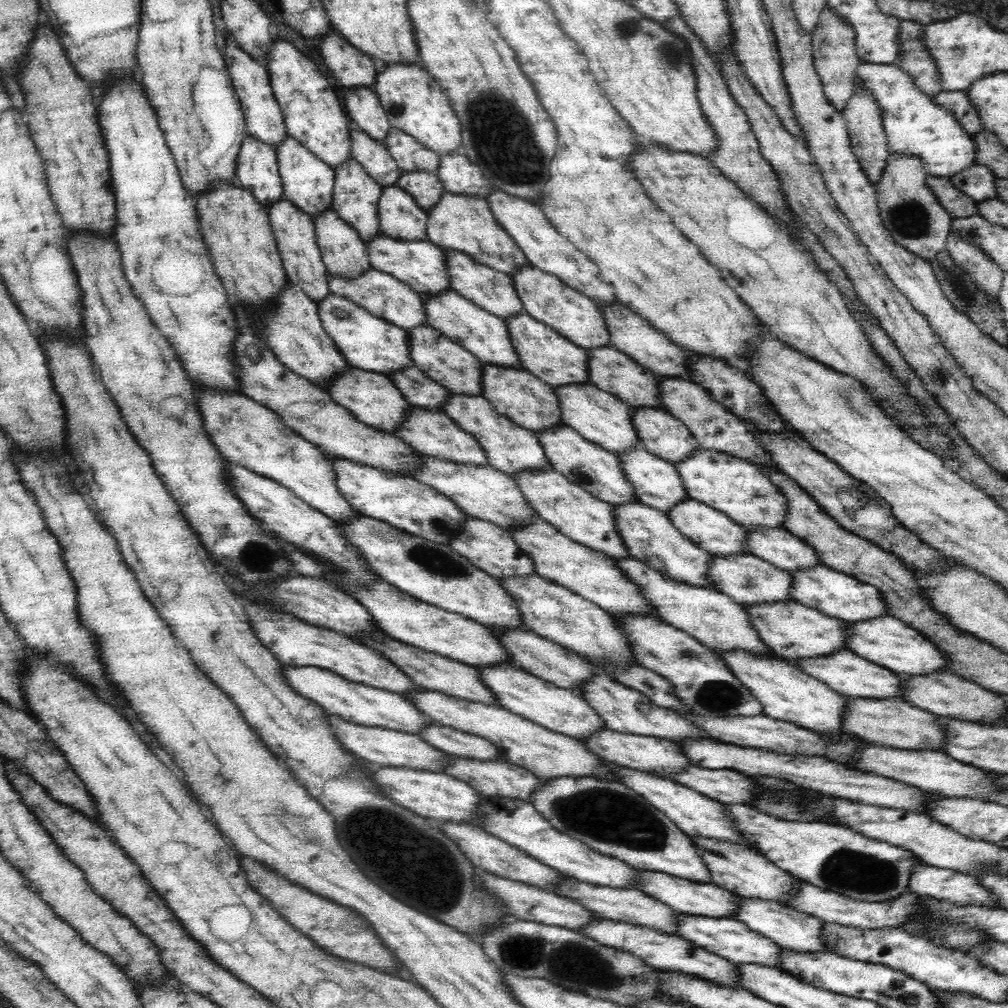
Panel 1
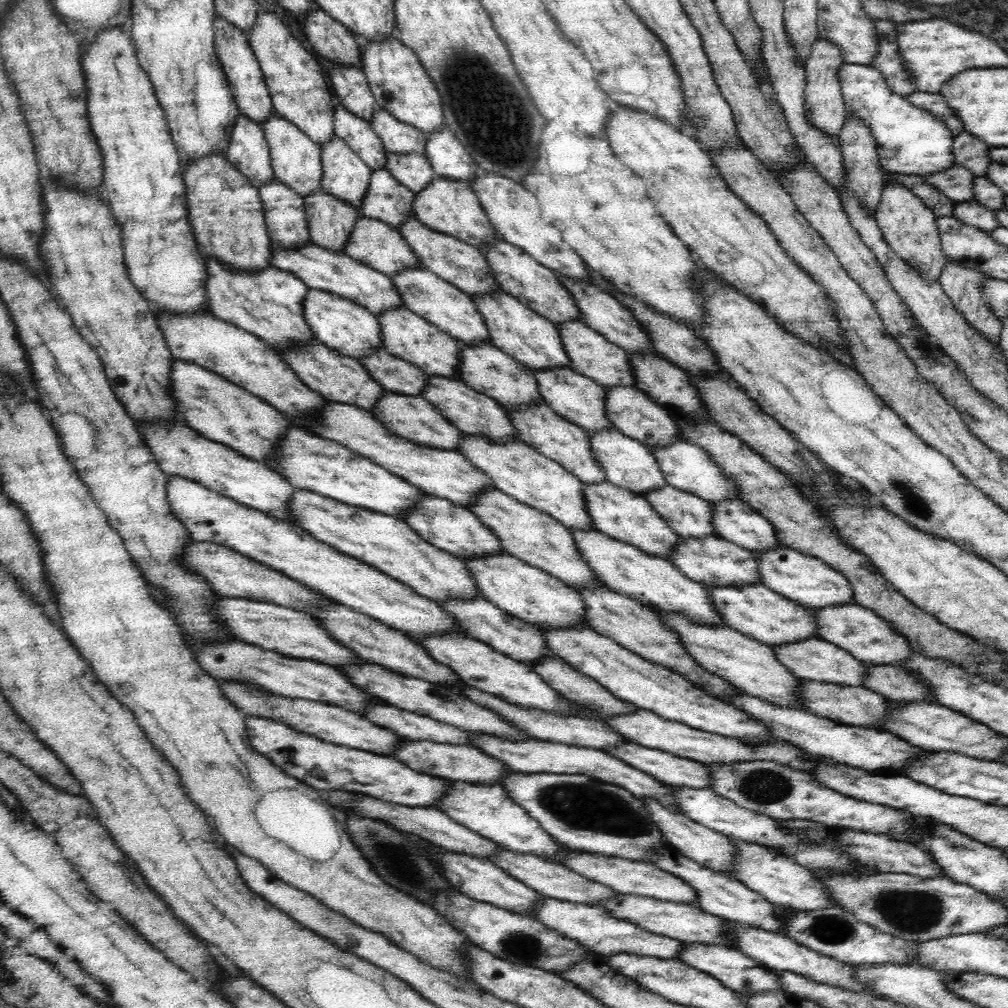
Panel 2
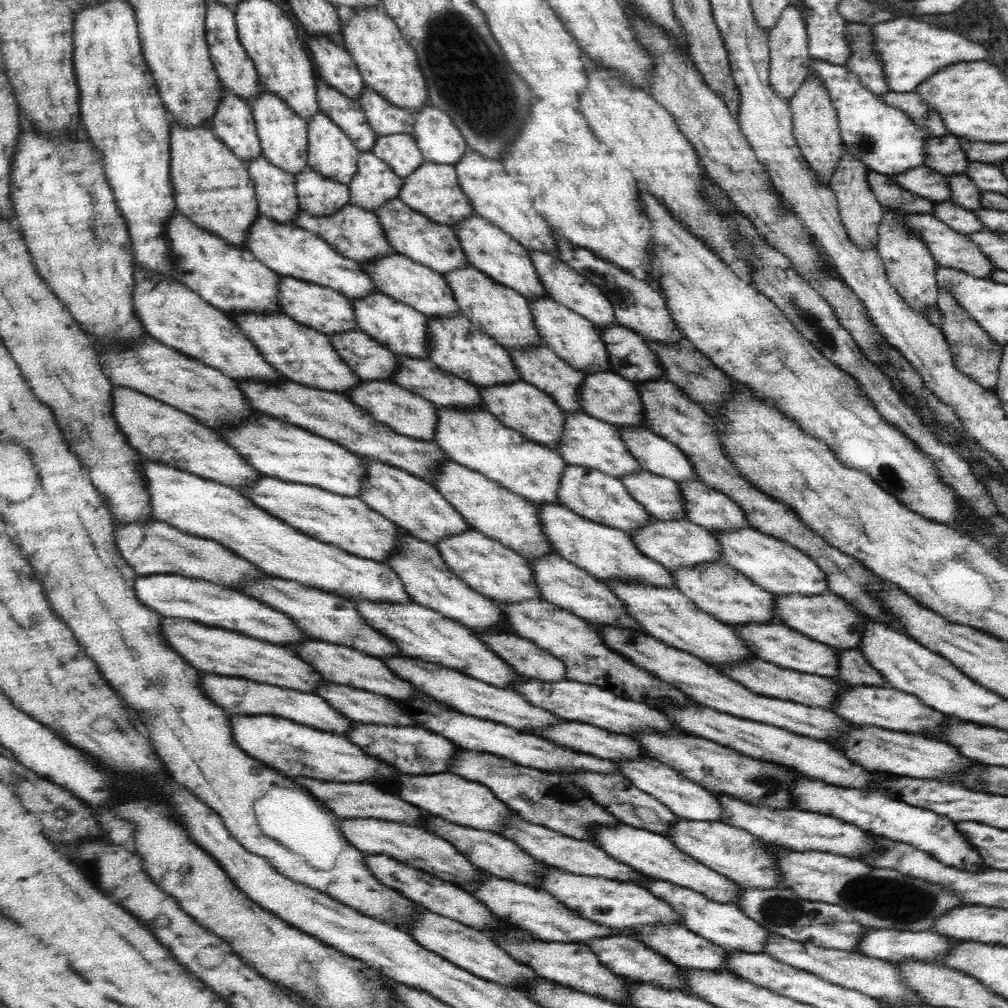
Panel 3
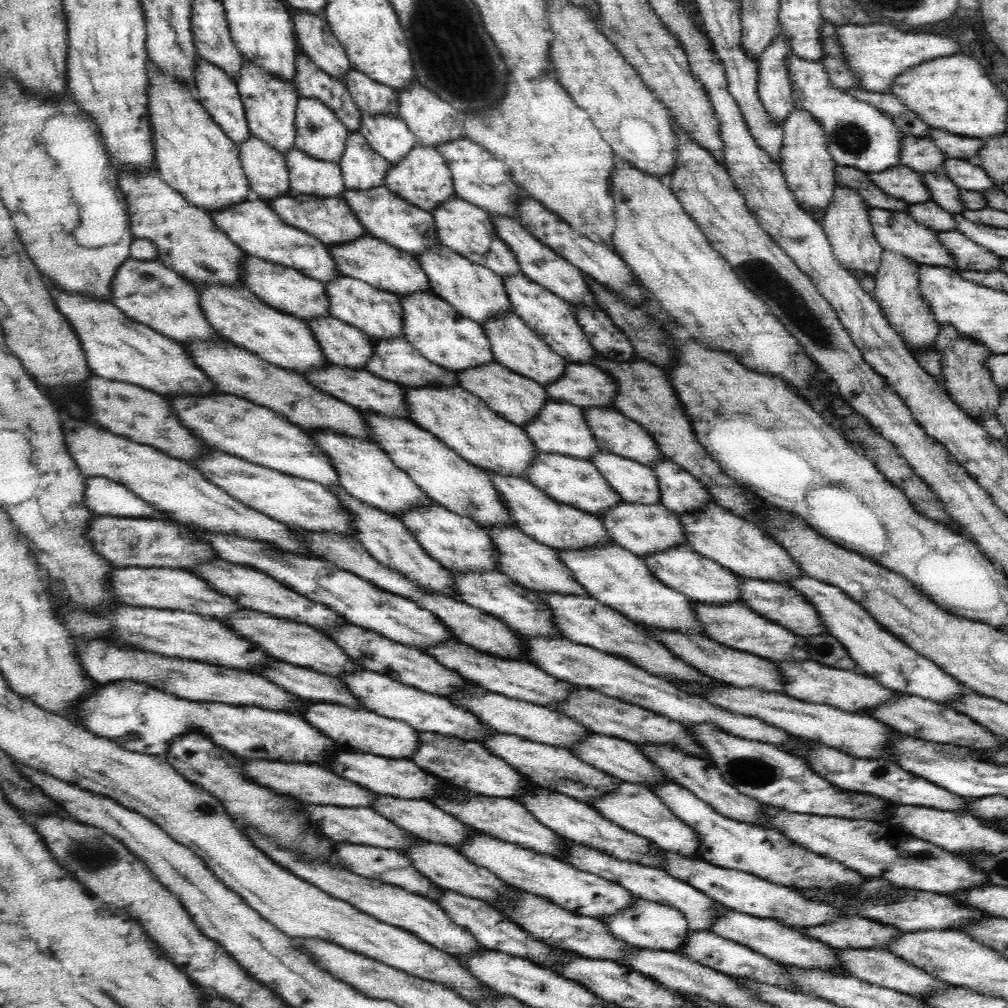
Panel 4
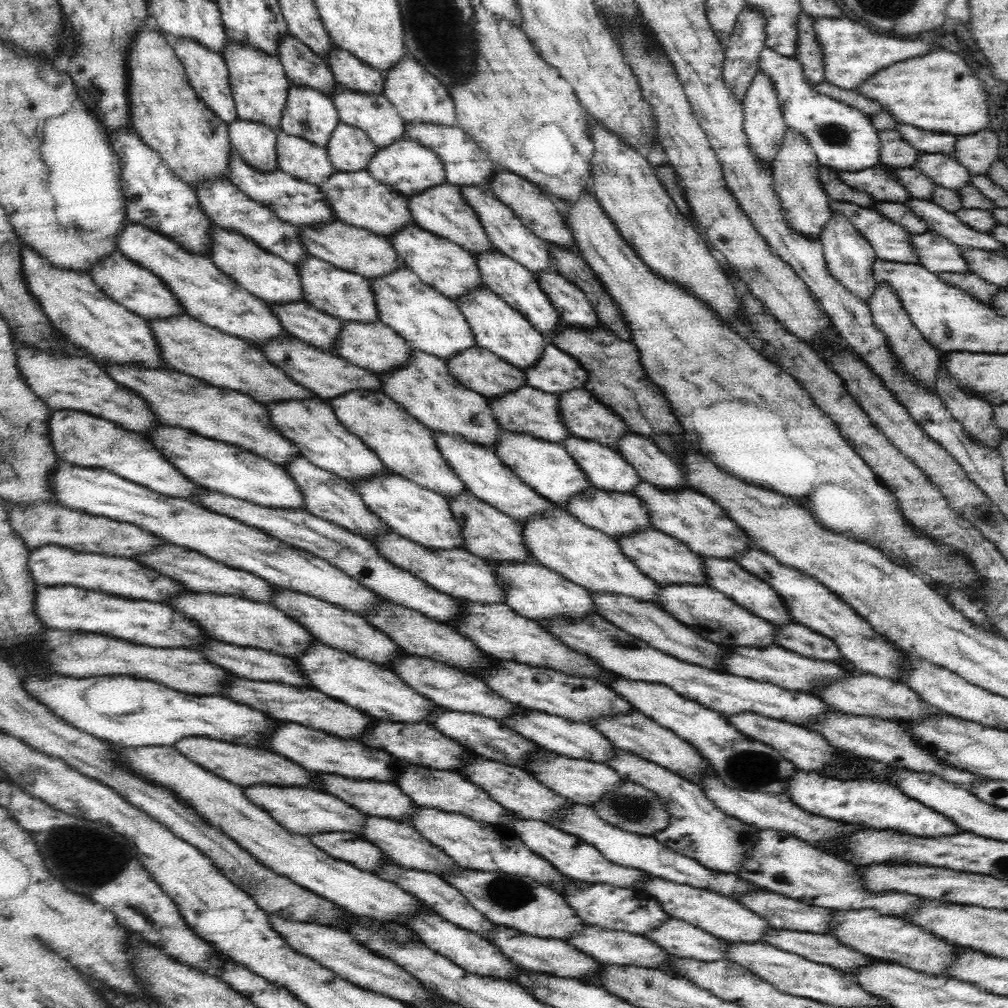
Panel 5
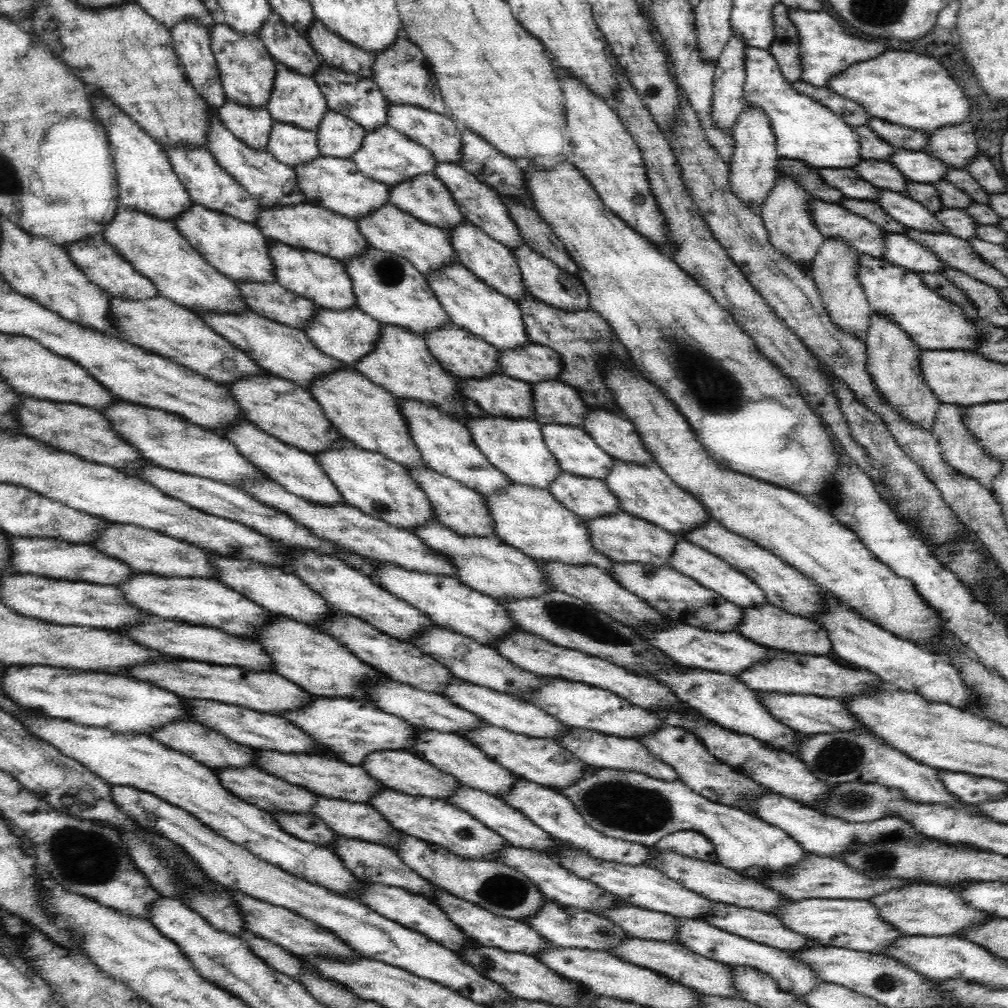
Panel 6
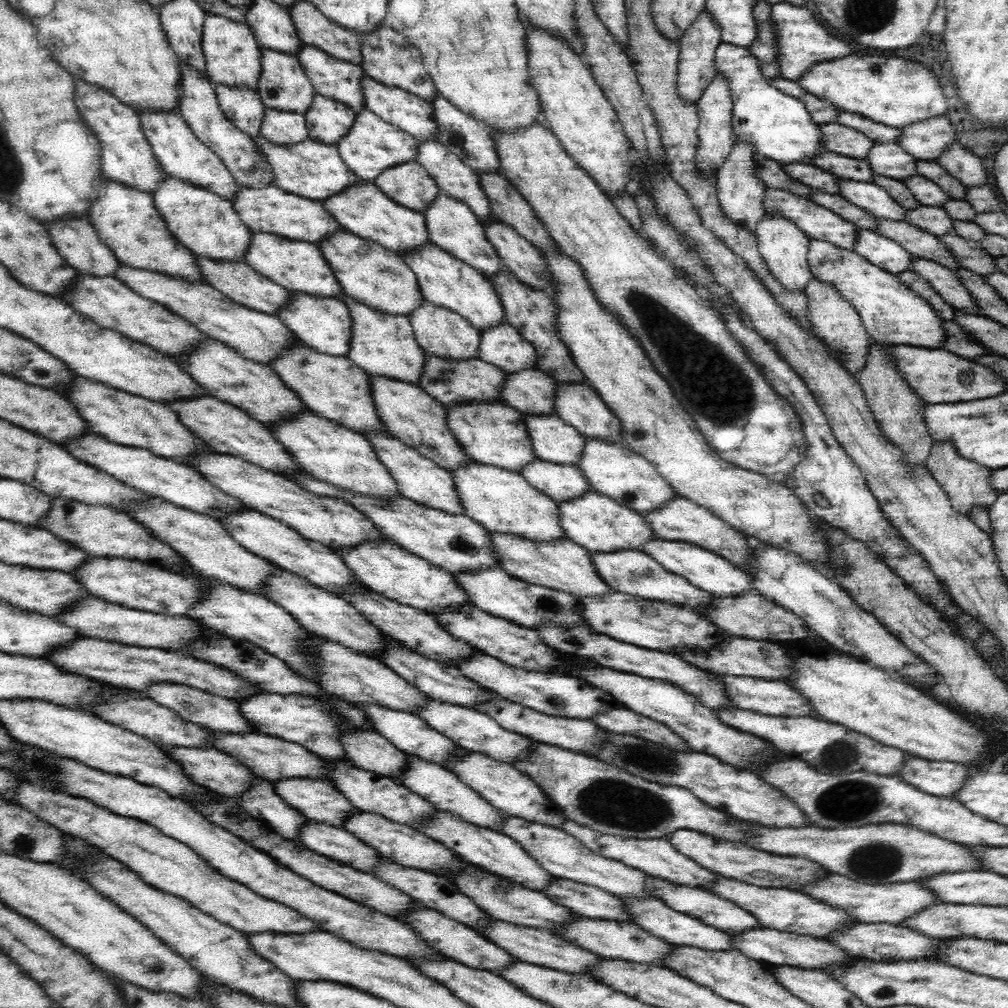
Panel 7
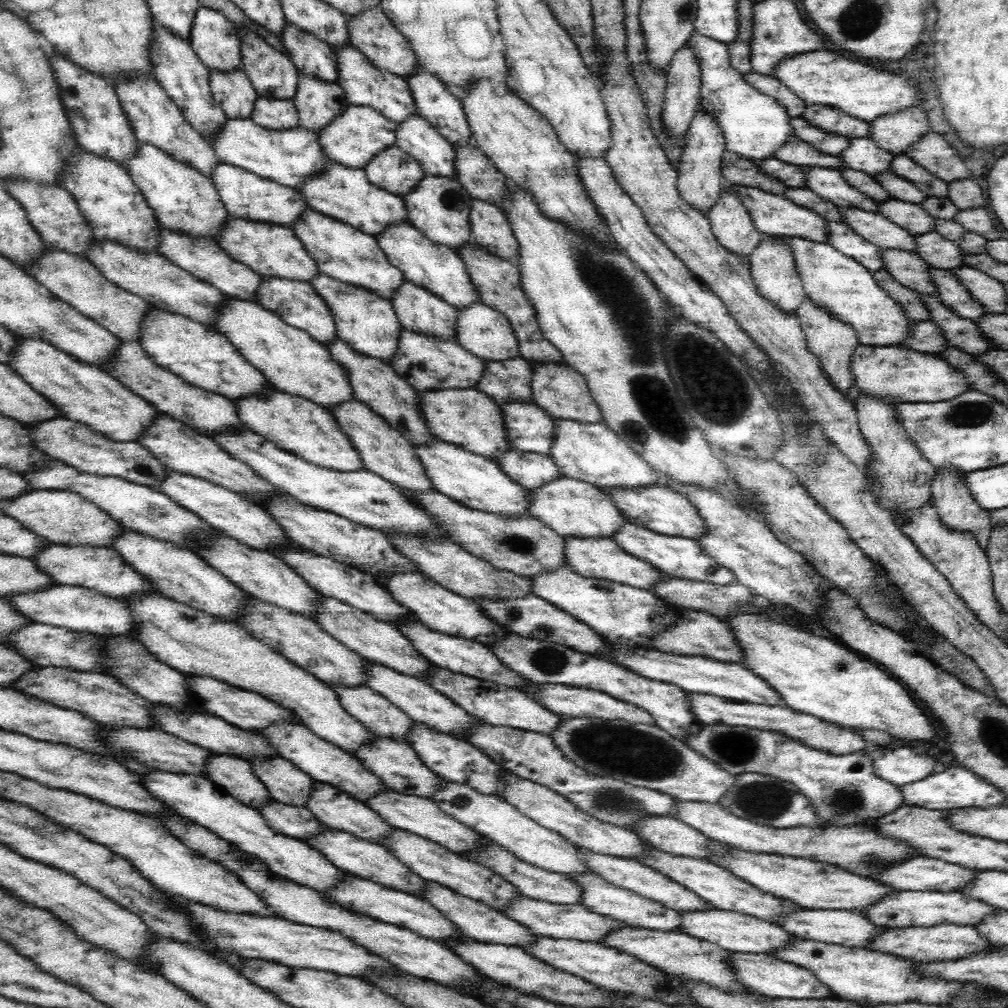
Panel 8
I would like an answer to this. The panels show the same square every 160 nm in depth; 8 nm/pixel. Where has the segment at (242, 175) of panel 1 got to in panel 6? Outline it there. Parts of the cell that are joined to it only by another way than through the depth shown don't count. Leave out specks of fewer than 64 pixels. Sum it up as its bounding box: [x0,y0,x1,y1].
[171,21,226,109]

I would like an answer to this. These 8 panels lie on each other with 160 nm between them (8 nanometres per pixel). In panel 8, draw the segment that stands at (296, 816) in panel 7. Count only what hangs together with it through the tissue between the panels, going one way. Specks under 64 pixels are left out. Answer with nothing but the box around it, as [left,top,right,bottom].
[205,754,272,809]

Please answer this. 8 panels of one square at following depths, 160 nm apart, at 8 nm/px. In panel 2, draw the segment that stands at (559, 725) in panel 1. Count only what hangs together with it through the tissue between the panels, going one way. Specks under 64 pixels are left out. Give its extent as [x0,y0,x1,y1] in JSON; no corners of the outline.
[419,633,586,717]

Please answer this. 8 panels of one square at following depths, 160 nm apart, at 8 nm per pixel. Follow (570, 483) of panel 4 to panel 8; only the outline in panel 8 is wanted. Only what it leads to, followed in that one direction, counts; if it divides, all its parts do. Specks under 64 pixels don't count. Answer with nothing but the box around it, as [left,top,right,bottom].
[418,389,512,459]

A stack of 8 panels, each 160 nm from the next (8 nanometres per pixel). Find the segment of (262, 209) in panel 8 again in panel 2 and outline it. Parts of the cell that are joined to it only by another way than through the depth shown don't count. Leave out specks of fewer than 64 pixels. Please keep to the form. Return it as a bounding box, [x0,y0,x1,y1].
[393,269,494,346]

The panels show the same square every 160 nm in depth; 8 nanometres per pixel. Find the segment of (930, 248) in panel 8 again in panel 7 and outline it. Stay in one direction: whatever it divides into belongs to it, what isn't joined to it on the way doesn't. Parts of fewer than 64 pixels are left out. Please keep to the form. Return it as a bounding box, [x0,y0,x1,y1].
[941,233,998,276]

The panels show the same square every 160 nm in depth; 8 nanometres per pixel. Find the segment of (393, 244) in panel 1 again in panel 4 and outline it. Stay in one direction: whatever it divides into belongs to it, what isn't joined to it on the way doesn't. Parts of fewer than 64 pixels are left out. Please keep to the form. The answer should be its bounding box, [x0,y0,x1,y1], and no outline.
[268,188,370,247]

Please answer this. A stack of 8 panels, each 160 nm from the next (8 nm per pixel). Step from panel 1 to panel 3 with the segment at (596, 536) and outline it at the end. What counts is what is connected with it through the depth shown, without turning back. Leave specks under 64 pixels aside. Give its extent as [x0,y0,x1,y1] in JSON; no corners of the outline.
[435,411,567,505]

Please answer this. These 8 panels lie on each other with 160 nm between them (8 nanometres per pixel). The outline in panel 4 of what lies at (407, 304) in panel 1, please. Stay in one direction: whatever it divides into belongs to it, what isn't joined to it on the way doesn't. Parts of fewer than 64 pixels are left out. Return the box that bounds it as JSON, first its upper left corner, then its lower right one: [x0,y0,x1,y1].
[211,201,346,284]

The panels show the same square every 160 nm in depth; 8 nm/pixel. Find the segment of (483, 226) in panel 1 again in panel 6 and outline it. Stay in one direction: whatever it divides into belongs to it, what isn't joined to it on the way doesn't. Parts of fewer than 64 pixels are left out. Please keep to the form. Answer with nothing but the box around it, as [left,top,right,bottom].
[352,125,438,187]

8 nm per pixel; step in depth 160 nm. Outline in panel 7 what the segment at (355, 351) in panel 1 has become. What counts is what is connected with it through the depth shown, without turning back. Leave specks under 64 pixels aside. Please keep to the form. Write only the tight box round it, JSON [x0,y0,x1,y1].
[153,174,253,263]

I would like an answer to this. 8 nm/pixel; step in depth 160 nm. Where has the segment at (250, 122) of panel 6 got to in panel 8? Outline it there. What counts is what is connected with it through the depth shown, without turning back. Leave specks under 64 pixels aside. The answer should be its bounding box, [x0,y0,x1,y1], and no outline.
[209,69,258,119]

